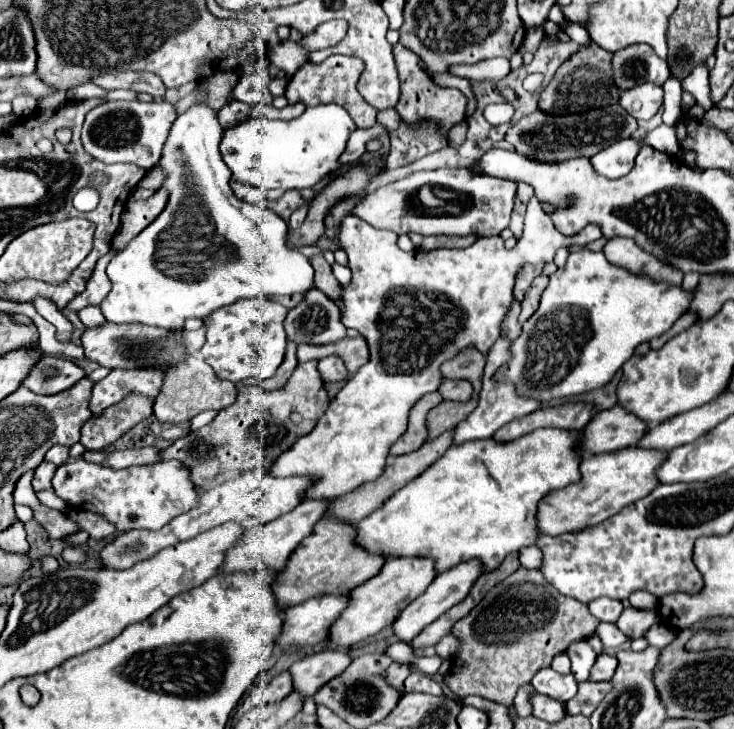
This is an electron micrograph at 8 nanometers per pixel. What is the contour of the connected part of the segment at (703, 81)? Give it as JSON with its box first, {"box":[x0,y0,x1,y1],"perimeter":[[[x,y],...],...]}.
{"box":[681,63,710,109],"perimeter":[[[706,63],[696,65],[694,71],[681,83],[683,89],[694,93],[698,105],[702,105],[704,109],[710,109],[710,101],[708,101],[708,67],[706,67]]]}

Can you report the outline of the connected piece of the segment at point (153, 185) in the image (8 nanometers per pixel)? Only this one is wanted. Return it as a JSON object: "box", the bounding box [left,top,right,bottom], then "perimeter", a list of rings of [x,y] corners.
{"box":[138,167,166,189],"perimeter":[[[154,167],[152,171],[148,171],[142,179],[140,179],[140,183],[138,183],[138,187],[146,187],[146,189],[160,189],[162,187],[162,183],[164,183],[164,179],[166,179],[166,173],[158,167]]]}

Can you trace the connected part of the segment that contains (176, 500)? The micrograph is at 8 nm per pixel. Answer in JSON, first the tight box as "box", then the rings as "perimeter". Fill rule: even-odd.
{"box":[52,457,198,533],"perimeter":[[[82,457],[70,459],[56,469],[52,487],[58,497],[70,503],[70,507],[104,515],[116,525],[118,533],[130,529],[156,531],[180,513],[186,513],[198,505],[198,493],[192,487],[188,469],[184,469],[176,461],[156,461],[150,465],[114,471],[110,467],[88,463]]]}

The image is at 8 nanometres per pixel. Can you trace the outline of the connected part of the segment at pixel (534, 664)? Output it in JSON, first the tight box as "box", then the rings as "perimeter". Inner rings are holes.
{"box":[444,567,600,707],"perimeter":[[[520,567],[520,571],[512,573],[508,579],[498,583],[492,591],[488,591],[488,595],[480,601],[480,605],[476,605],[466,617],[462,617],[460,621],[454,623],[452,633],[456,637],[460,637],[462,645],[460,645],[458,655],[454,657],[456,667],[452,665],[450,673],[444,677],[444,683],[450,687],[450,691],[456,697],[478,695],[478,697],[484,697],[488,701],[510,707],[516,691],[522,685],[530,683],[532,677],[540,669],[548,667],[552,663],[554,655],[566,651],[568,643],[572,643],[576,639],[586,639],[588,635],[592,635],[596,631],[598,623],[600,621],[588,613],[586,603],[580,603],[572,597],[560,595],[544,579],[544,575],[540,571]]]}

